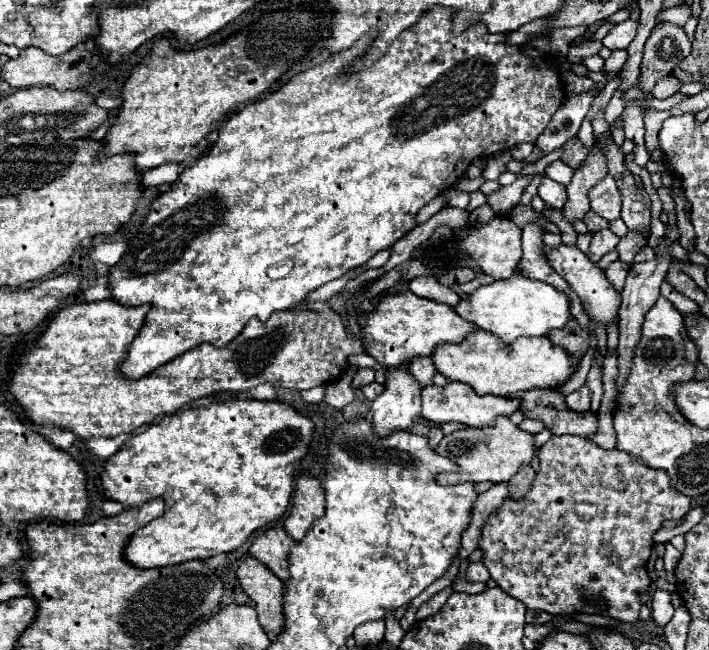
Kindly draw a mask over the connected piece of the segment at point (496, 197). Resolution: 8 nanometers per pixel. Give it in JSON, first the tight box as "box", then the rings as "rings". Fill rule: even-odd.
{"box":[486,175,534,215],"rings":[[[526,175],[526,177],[518,177],[516,183],[508,185],[508,187],[500,187],[498,191],[490,193],[486,197],[486,203],[500,215],[512,211],[518,203],[520,203],[520,197],[524,193],[524,189],[530,185],[530,181],[534,179],[534,175]]]}

